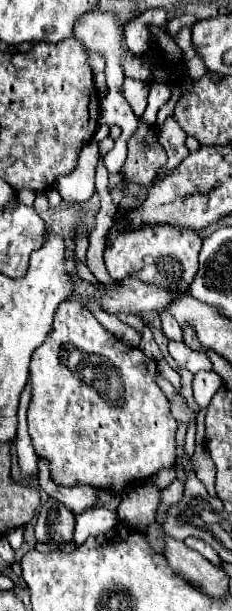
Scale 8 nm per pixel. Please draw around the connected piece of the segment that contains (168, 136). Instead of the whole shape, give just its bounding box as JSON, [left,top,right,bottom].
[157,117,189,175]

